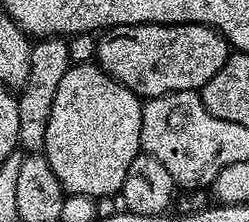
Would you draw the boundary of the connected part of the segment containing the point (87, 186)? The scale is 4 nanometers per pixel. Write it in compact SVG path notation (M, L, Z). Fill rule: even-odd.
M95 62L77 63L69 66L67 73L58 81L58 93L54 93L54 105L50 109L50 121L46 125L46 141L42 154L49 161L49 167L58 177L61 189L69 196L81 195L101 201L107 195L119 196L123 189L126 172L134 157L142 148L142 109L144 103L126 85L114 81Z

